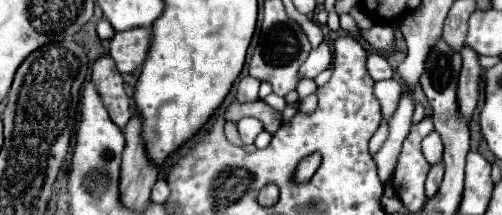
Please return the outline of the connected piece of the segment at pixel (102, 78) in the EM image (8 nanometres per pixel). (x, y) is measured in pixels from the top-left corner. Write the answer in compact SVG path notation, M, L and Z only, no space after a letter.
M100 56L92 64L92 82L96 84L102 102L118 128L124 128L132 118L130 98L124 90L122 74L116 70L116 64L110 56Z

